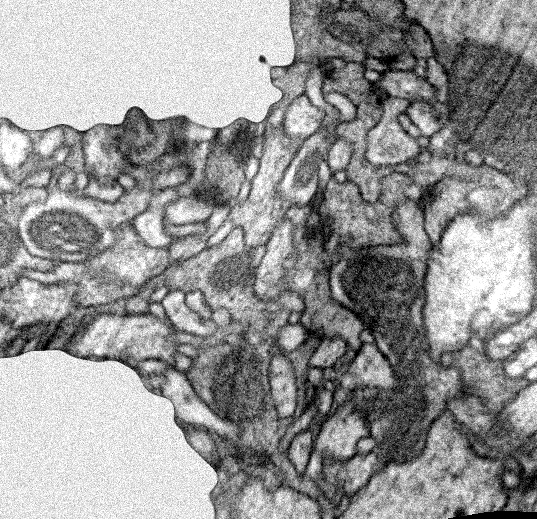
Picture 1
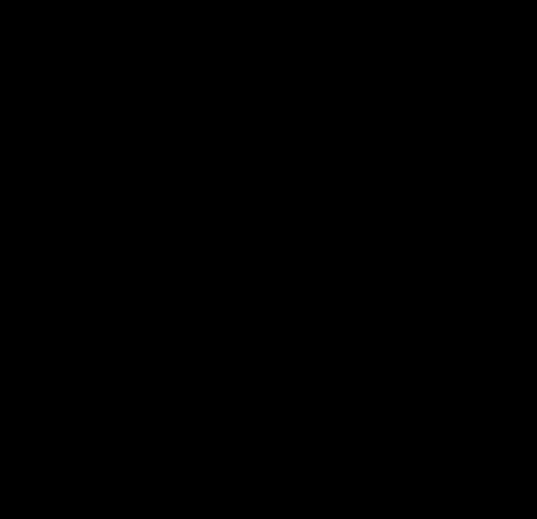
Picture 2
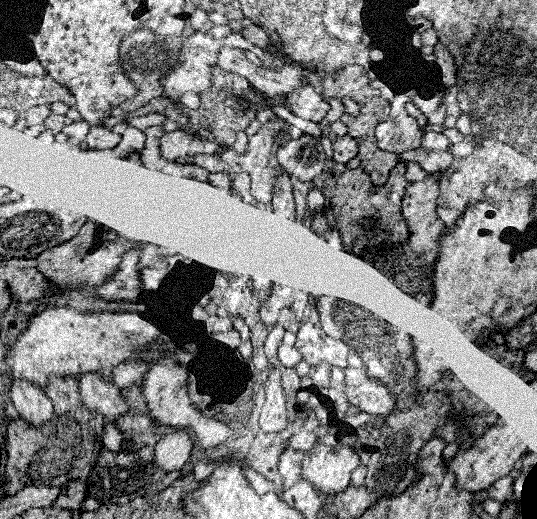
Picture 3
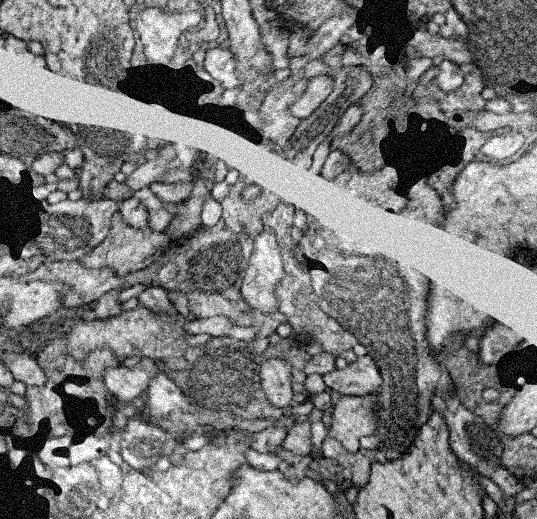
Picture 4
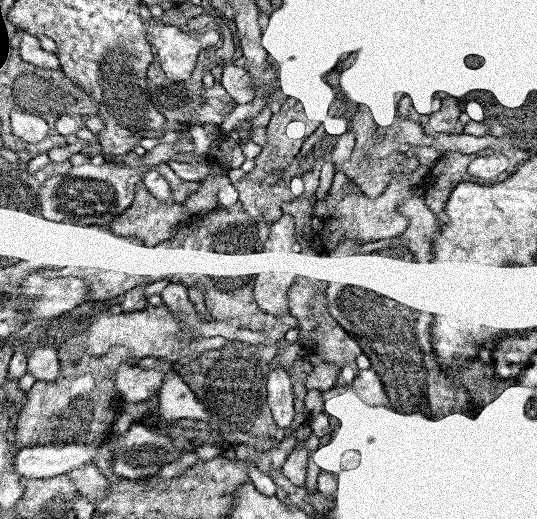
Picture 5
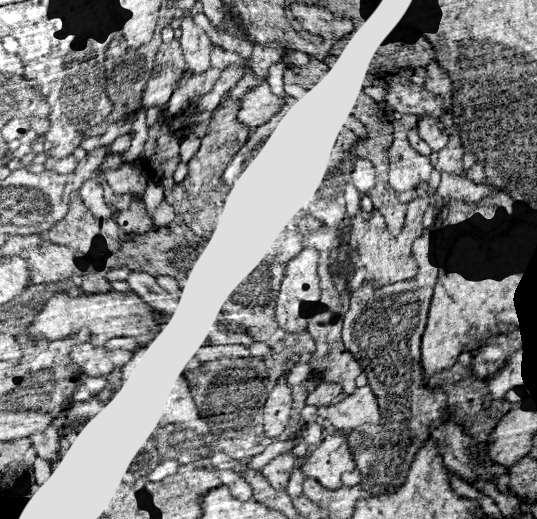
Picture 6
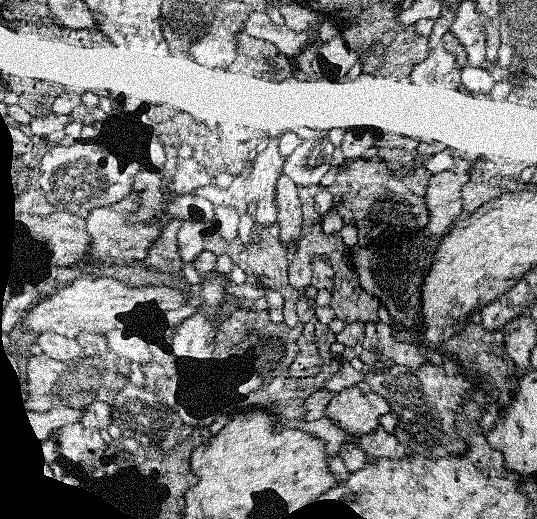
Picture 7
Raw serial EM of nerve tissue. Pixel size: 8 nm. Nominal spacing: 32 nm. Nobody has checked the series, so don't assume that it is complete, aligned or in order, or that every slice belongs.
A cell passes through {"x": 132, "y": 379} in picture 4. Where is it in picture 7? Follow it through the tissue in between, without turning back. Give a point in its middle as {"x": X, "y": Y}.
{"x": 126, "y": 345}

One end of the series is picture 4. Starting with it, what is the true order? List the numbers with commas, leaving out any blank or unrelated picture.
4, 5, 6, 1, 3, 7

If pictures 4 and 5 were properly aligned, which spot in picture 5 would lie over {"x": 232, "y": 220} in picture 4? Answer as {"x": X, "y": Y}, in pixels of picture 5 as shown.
{"x": 250, "y": 204}

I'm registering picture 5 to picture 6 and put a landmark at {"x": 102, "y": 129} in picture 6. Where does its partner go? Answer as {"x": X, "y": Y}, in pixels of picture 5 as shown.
{"x": 157, "y": 133}

